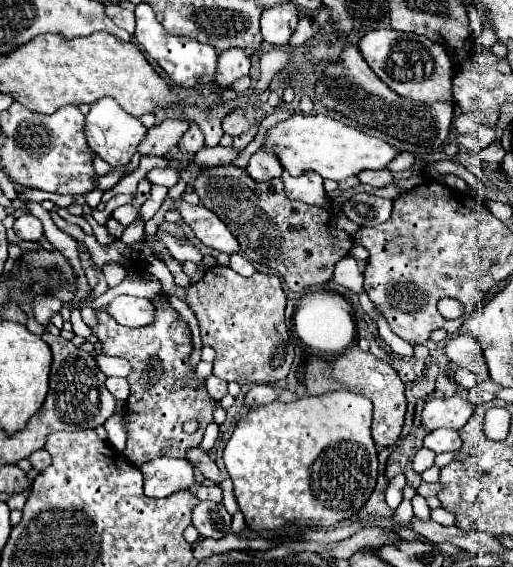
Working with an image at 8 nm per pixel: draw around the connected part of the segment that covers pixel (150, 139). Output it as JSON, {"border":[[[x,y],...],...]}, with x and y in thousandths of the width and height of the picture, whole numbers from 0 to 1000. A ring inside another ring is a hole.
{"border":[[[324,210],[324,213],[316,213],[312,220],[288,228],[285,242],[269,256],[269,270],[277,277],[281,273],[320,277],[335,259],[343,259],[343,252],[366,231],[366,224],[370,224],[366,213],[347,213],[347,210]]]}

